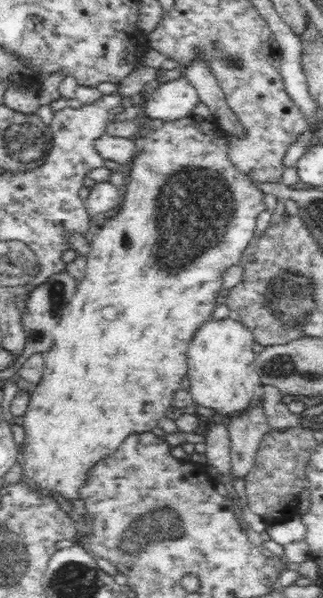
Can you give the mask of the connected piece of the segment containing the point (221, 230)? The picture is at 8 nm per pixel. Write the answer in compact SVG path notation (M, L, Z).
M193 114L177 121L164 122L162 127L147 131L142 139L142 149L132 159L133 165L129 170L129 179L122 189L123 201L114 217L109 217L99 227L92 239L91 251L85 265L82 281L77 283L75 295L66 305L58 327L54 329L54 344L44 353L45 369L40 383L31 387L30 400L22 417L24 435L24 477L34 483L34 488L42 493L52 493L56 497L64 497L68 501L81 499L80 491L90 479L90 469L98 463L106 461L125 443L130 435L152 432L158 421L165 417L166 409L172 407L174 391L180 389L180 382L187 376L187 349L194 333L204 323L214 305L221 287L222 272L231 265L239 263L242 252L253 238L256 218L266 209L264 193L248 176L236 169L227 156L227 139L222 134L222 128L214 122L208 122L201 116Z

